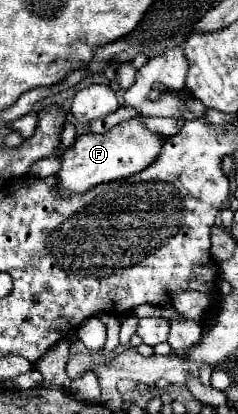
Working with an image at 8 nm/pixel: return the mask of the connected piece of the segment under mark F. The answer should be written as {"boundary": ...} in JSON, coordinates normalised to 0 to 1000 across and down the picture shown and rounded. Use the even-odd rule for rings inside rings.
{"boundary":[[[529,290],[454,314],[445,324],[353,324],[319,333],[319,348],[269,357],[252,372],[252,411],[235,425],[227,464],[252,478],[294,469],[353,469],[429,440],[513,435],[580,411],[605,411],[672,372],[681,329],[605,309],[580,290]]]}

